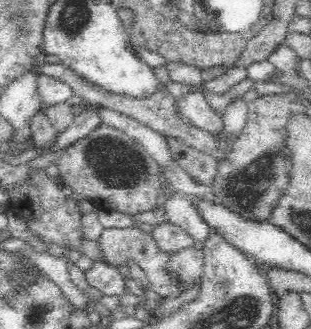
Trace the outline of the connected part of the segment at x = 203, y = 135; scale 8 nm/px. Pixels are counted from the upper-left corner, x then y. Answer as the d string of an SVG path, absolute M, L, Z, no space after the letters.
M42 59L38 66L38 73L46 74L47 76L51 76L68 84L72 88L73 95L80 96L87 102L101 104L103 108L108 108L109 110L124 114L125 116L152 128L157 134L164 136L166 139L174 138L175 140L180 140L193 149L210 154L215 157L217 161L221 157L224 157L224 154L226 153L226 151L217 148L217 141L215 141L211 132L203 130L198 126L190 124L177 117L176 110L174 109L174 96L167 91L165 79L158 82L157 90L151 94L149 98L138 100L138 98L120 96L120 94L106 92L106 90L102 90L101 88L98 88L98 86L82 80L82 78L76 76L76 73L73 73L72 70L62 66L61 63L48 63Z

